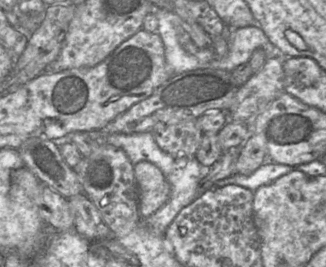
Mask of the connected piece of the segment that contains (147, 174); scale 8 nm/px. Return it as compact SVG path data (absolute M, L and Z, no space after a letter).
M140 161L133 170L138 185L139 213L145 219L168 201L170 185L161 170L151 162Z

